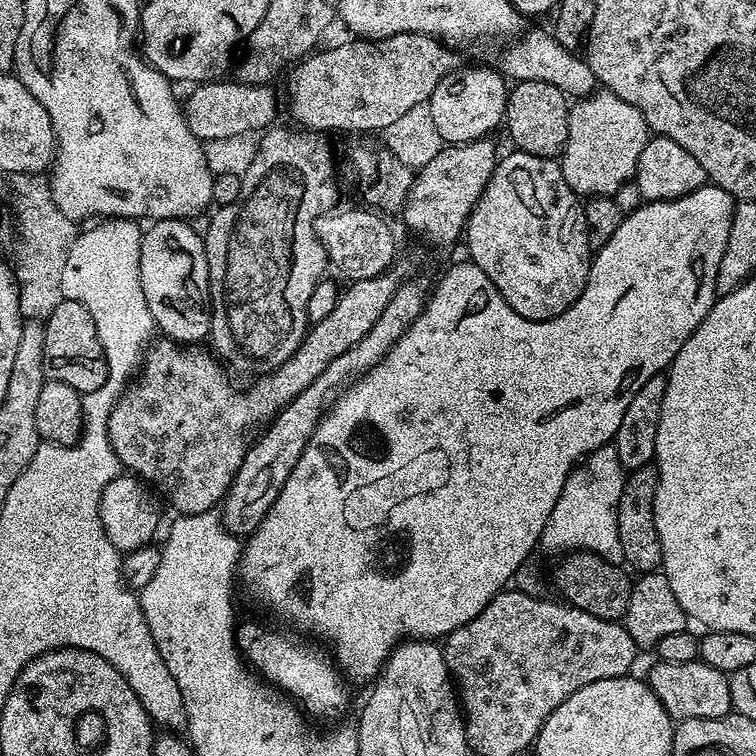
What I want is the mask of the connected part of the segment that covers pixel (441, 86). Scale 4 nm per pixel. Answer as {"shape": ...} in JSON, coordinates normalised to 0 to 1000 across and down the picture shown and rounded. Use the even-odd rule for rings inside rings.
{"shape":[[[610,87],[574,114],[574,124],[566,131],[565,140],[589,192],[642,184],[651,177],[646,175],[667,164],[675,116],[668,102],[655,89],[651,90]]]}

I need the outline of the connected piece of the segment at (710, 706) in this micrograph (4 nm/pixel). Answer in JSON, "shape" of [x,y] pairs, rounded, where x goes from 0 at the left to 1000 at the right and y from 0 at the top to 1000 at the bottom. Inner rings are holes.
{"shape":[[[925,870],[896,878],[873,873],[858,886],[854,903],[894,955],[913,950],[955,950],[970,940],[963,894],[944,886],[944,881],[934,881]]]}

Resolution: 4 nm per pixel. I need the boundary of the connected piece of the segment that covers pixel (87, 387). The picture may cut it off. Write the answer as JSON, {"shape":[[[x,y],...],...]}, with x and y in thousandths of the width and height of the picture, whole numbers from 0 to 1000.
{"shape":[[[81,396],[77,405],[57,425],[58,431],[58,496],[65,503],[87,505],[107,521],[130,516],[143,504],[143,485],[138,464],[124,437],[124,421],[108,399]]]}

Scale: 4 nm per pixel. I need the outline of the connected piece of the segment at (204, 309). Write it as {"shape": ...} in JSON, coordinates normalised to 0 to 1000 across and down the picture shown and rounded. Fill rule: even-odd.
{"shape":[[[242,290],[206,291],[202,302],[185,313],[185,372],[188,389],[193,389],[193,405],[198,405],[201,427],[218,446],[245,458],[259,458],[276,443],[275,348],[270,335],[270,319],[263,306],[253,302]]]}

